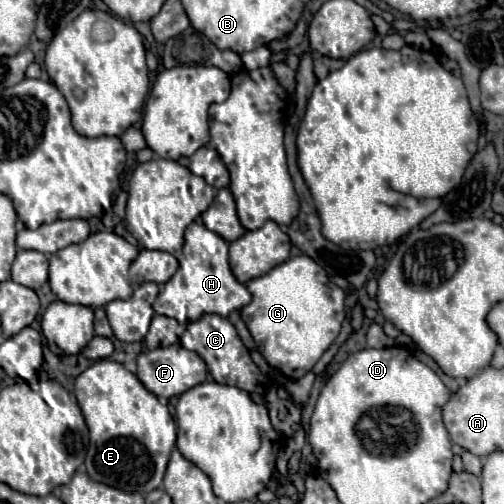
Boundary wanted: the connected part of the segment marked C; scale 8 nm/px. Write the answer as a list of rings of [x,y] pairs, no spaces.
[[[202,315],[198,321],[190,321],[184,335],[180,337],[180,343],[182,343],[182,347],[198,353],[204,359],[204,363],[216,383],[234,385],[248,393],[258,393],[258,395],[266,393],[268,379],[262,375],[262,371],[252,361],[248,349],[244,347],[244,343],[238,337],[234,325],[228,323],[226,319],[222,319],[220,315]]]

